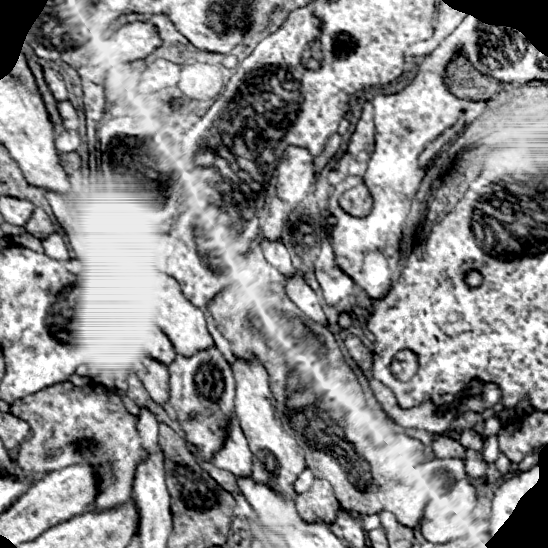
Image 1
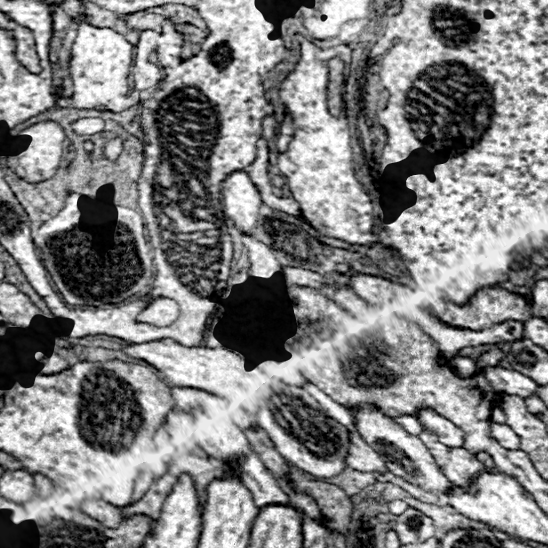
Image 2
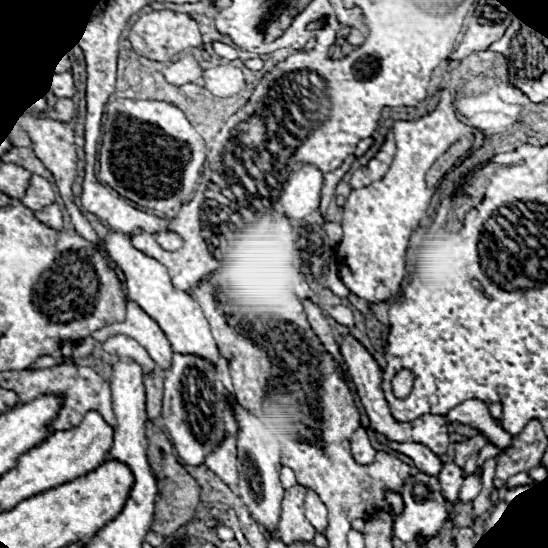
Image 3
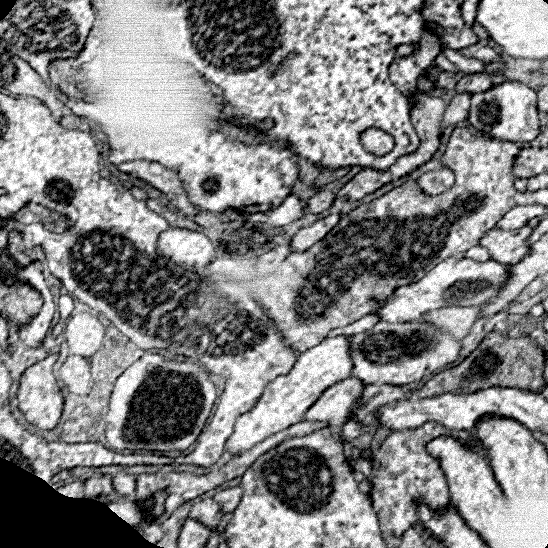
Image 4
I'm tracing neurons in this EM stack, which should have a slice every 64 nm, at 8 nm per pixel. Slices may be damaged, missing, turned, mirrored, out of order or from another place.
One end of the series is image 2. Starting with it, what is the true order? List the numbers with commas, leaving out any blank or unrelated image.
2, 3, 4, 1

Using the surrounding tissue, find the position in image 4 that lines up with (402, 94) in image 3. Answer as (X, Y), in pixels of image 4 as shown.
(88, 155)

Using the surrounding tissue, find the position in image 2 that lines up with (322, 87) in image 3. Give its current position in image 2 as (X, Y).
(195, 99)

